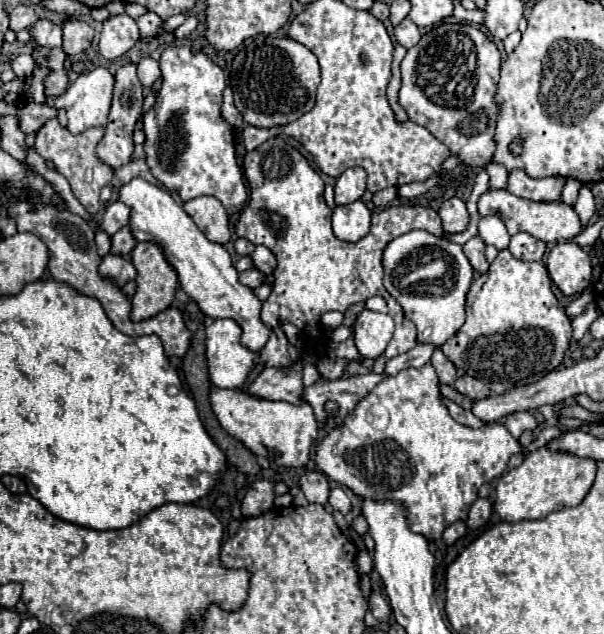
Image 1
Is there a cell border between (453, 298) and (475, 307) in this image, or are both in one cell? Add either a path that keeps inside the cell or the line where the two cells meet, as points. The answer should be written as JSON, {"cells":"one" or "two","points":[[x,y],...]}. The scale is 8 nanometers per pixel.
{"cells":"two","points":[[418,343],[441,346],[457,333],[463,326],[463,323],[465,323],[466,296],[474,278]]}

